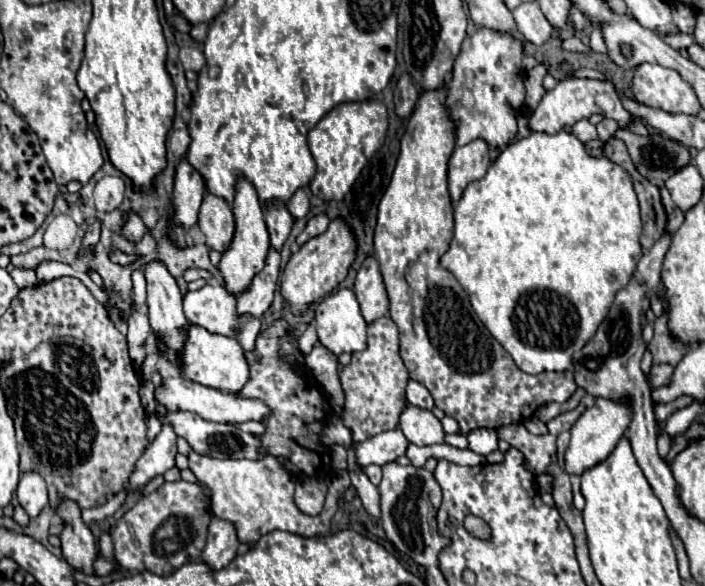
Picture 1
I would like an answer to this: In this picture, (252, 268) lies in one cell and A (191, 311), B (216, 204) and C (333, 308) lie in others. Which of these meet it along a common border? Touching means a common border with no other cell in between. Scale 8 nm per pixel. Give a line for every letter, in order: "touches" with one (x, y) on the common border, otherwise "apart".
A: touches (228, 289)
B: touches (234, 227)
C: apart

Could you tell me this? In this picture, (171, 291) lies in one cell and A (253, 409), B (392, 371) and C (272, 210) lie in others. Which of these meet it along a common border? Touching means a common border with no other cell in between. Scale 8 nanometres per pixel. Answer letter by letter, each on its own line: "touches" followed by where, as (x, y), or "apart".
A: touches (168, 360)
B: apart
C: apart

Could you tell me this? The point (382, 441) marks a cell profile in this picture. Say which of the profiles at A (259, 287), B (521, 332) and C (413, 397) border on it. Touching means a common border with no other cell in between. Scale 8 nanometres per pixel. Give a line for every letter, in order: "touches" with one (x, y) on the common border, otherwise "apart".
A: apart
B: apart
C: apart

